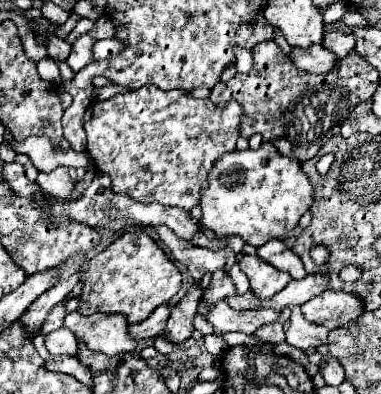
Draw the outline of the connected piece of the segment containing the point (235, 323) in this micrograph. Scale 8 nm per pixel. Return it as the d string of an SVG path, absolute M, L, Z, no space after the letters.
M217 302L209 314L207 320L211 322L211 326L215 330L221 332L229 332L229 330L237 330L237 332L245 332L245 334L253 334L255 328L265 326L265 324L273 324L277 322L281 316L281 312L275 312L271 308L257 308L257 310L233 310L229 308L229 304L225 302Z

